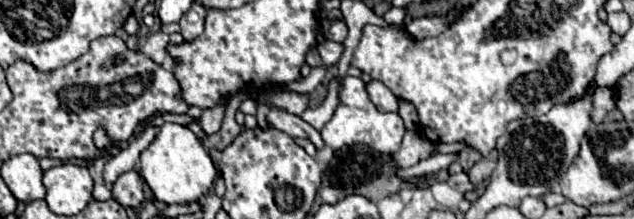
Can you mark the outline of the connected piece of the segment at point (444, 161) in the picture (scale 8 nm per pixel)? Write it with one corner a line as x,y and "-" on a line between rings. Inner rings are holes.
435,153
431,155
429,159
423,159
419,161
417,165
409,167
409,169
399,169
399,177
403,179
411,179
411,177
421,177
421,175
433,175
437,173
439,169
447,169
451,163
455,163
459,159
457,153

